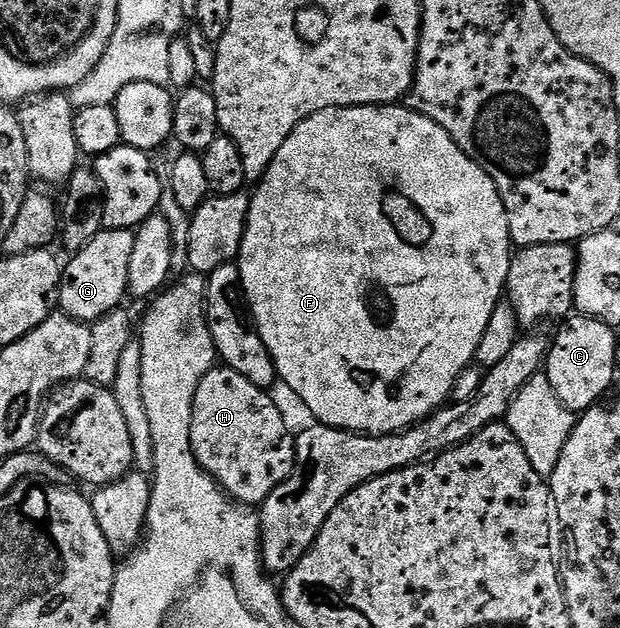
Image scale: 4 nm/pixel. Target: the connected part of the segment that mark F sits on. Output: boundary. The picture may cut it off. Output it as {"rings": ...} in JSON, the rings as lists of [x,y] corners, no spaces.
{"rings":[[[384,105],[384,106],[381,106],[381,107],[330,107],[330,108],[329,108],[329,109],[325,109],[325,110],[324,110],[324,111],[318,111],[318,113],[317,113],[317,114],[316,114],[316,115],[311,115],[311,116],[310,116],[310,117],[308,117],[308,118],[307,118],[307,119],[306,119],[306,120],[305,120],[305,121],[301,121],[301,122],[300,122],[300,123],[298,123],[298,124],[297,124],[297,126],[295,126],[295,128],[294,128],[294,129],[293,129],[293,133],[289,133],[289,137],[288,137],[288,138],[287,138],[287,140],[286,140],[286,141],[285,141],[285,145],[281,145],[281,149],[277,149],[277,157],[273,157],[273,161],[272,161],[272,162],[271,162],[271,164],[270,164],[270,165],[269,165],[269,169],[268,169],[268,170],[267,170],[267,171],[266,171],[266,172],[265,172],[265,173],[264,173],[264,174],[263,174],[263,177],[262,177],[262,179],[260,179],[260,180],[258,180],[258,182],[256,182],[256,183],[255,183],[255,184],[254,184],[254,187],[255,187],[255,191],[254,191],[254,190],[253,190],[253,194],[252,194],[252,195],[251,195],[251,196],[250,196],[250,198],[251,198],[251,208],[249,208],[249,209],[248,209],[248,219],[247,219],[247,227],[246,227],[246,229],[245,229],[245,230],[244,230],[244,239],[243,239],[243,240],[242,240],[242,241],[241,241],[241,245],[240,245],[240,251],[239,251],[239,255],[238,255],[238,258],[237,258],[237,262],[238,262],[238,264],[239,264],[239,281],[240,281],[240,284],[241,284],[241,291],[242,291],[242,294],[243,294],[243,295],[244,295],[244,296],[245,296],[245,303],[246,303],[246,306],[247,306],[247,307],[248,307],[248,308],[249,308],[249,310],[250,310],[250,312],[251,312],[251,318],[252,318],[252,319],[254,319],[254,320],[255,320],[255,327],[256,327],[256,329],[257,329],[257,330],[258,330],[258,331],[259,331],[259,336],[260,336],[260,337],[261,337],[261,341],[265,341],[265,349],[269,349],[269,357],[273,357],[273,365],[274,365],[274,366],[275,366],[275,374],[276,374],[276,376],[278,376],[278,378],[279,378],[279,379],[280,379],[280,380],[281,380],[281,383],[284,383],[284,385],[285,385],[285,386],[287,386],[287,387],[288,387],[288,389],[289,389],[289,390],[291,390],[291,391],[292,391],[292,393],[293,393],[293,394],[295,394],[295,395],[296,395],[296,397],[297,397],[297,398],[299,398],[299,399],[300,399],[300,401],[301,401],[301,402],[303,402],[303,403],[304,403],[304,405],[305,405],[305,406],[307,406],[307,411],[308,411],[308,413],[309,413],[309,414],[311,414],[311,415],[312,415],[312,417],[313,417],[313,418],[315,418],[315,419],[312,419],[312,420],[314,420],[314,422],[315,422],[315,423],[316,423],[316,424],[319,424],[319,425],[322,425],[322,426],[324,426],[324,427],[336,427],[336,428],[337,428],[337,429],[338,429],[338,430],[339,430],[339,431],[357,431],[357,432],[360,432],[360,433],[362,433],[362,434],[365,434],[365,435],[391,435],[391,434],[392,434],[392,432],[394,432],[394,431],[403,431],[403,430],[404,430],[404,428],[406,428],[406,427],[411,427],[411,426],[413,426],[413,424],[415,424],[415,423],[420,423],[420,422],[421,422],[421,420],[422,420],[422,419],[426,419],[426,418],[427,418],[427,416],[428,416],[428,415],[431,415],[431,414],[433,414],[433,412],[434,412],[434,411],[437,411],[437,410],[439,410],[439,408],[440,408],[440,407],[442,407],[442,406],[444,406],[444,404],[446,404],[446,403],[447,403],[447,402],[448,402],[448,399],[449,399],[449,398],[450,398],[450,396],[451,396],[451,390],[453,390],[453,389],[454,389],[454,388],[455,388],[455,382],[456,382],[456,381],[457,381],[457,377],[458,377],[458,376],[459,376],[459,375],[461,375],[461,374],[464,374],[464,372],[466,372],[466,371],[467,371],[467,370],[468,370],[468,369],[467,369],[467,368],[466,368],[466,367],[467,367],[467,366],[469,366],[469,365],[470,365],[470,366],[472,366],[472,363],[473,363],[473,360],[474,360],[474,357],[475,357],[475,354],[476,354],[476,353],[477,353],[477,345],[479,345],[479,344],[480,344],[480,343],[481,343],[481,336],[482,336],[482,334],[484,334],[484,333],[485,333],[485,328],[486,328],[486,327],[488,327],[488,326],[489,326],[489,317],[493,317],[493,309],[494,309],[494,308],[495,308],[495,307],[496,307],[496,305],[497,305],[497,304],[498,304],[498,303],[499,303],[499,302],[500,302],[500,301],[501,301],[501,300],[502,300],[502,299],[503,299],[503,298],[504,298],[504,295],[505,295],[505,288],[506,288],[506,285],[507,285],[507,278],[508,278],[508,277],[509,277],[509,265],[510,265],[510,264],[511,264],[511,256],[512,256],[512,254],[513,254],[513,244],[512,244],[512,242],[511,242],[511,234],[510,234],[510,233],[509,233],[509,221],[508,221],[508,220],[507,220],[507,214],[506,214],[506,213],[505,213],[505,205],[504,205],[504,204],[503,204],[503,202],[502,202],[502,201],[501,201],[501,197],[500,197],[500,196],[499,196],[499,194],[498,194],[498,193],[497,193],[497,185],[496,185],[496,184],[495,184],[495,182],[494,182],[494,181],[493,181],[493,177],[489,177],[489,173],[485,173],[485,169],[481,169],[481,165],[477,165],[477,161],[473,161],[473,160],[472,160],[472,159],[471,159],[471,158],[470,158],[470,157],[469,157],[469,156],[467,156],[467,155],[466,155],[466,154],[465,154],[465,153],[464,153],[464,152],[463,152],[463,151],[462,151],[462,149],[460,149],[460,148],[459,148],[459,146],[458,146],[458,145],[457,145],[457,141],[453,141],[453,137],[449,137],[449,133],[445,133],[445,129],[441,129],[441,125],[437,125],[437,121],[433,121],[433,120],[432,120],[432,119],[430,119],[430,118],[429,118],[429,116],[427,116],[427,115],[423,115],[423,114],[421,114],[421,113],[420,113],[420,111],[416,111],[416,110],[414,110],[414,109],[412,109],[412,108],[411,108],[411,107],[410,107],[410,106],[407,106],[407,105]]]}

